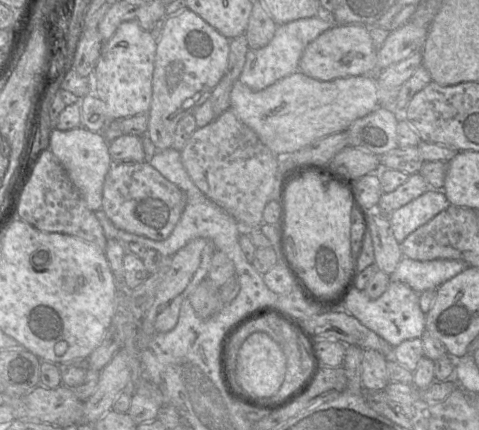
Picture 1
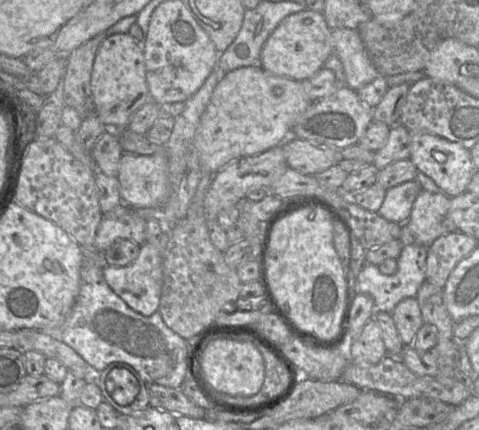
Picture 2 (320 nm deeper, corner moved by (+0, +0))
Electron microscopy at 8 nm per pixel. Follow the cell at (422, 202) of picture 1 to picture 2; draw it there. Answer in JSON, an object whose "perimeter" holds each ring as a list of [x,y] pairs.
{"perimeter":[[[416,180],[387,189],[377,214],[388,221],[404,224],[411,214],[415,199],[422,190]]]}

